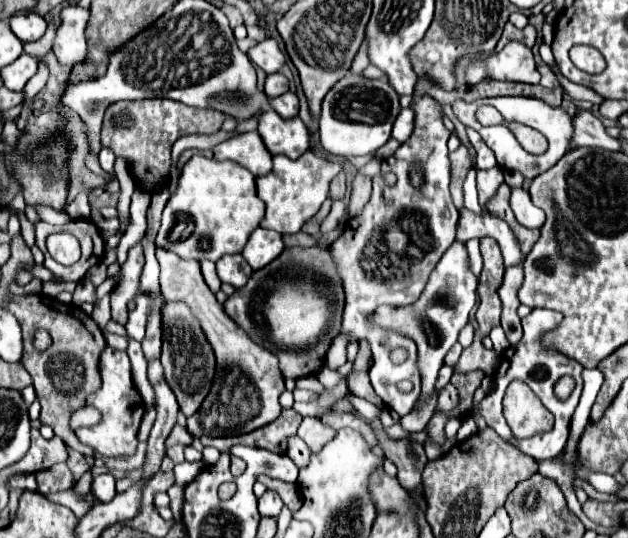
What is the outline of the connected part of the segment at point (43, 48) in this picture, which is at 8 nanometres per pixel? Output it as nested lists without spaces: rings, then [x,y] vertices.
[[[54,23],[48,25],[48,29],[46,29],[46,33],[44,33],[44,37],[40,41],[24,43],[24,53],[28,53],[30,57],[44,57],[50,51],[50,47],[52,47],[56,29],[58,29],[58,25],[54,25]]]

